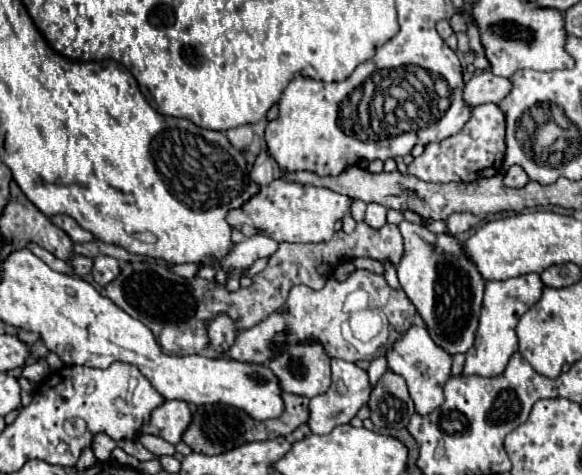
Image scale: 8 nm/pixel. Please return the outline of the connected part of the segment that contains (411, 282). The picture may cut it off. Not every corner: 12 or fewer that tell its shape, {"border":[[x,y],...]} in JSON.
{"border":[[401,221],[403,291],[431,339],[467,353],[485,279],[453,235]]}

